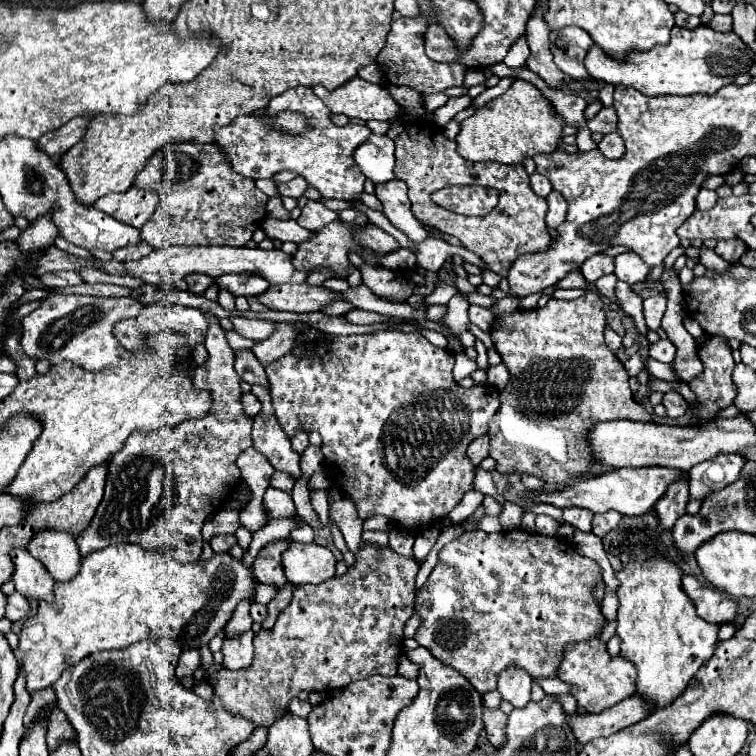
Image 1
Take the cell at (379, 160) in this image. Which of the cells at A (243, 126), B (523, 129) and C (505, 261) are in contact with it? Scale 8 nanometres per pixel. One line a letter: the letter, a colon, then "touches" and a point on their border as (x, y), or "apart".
A: touches (355, 160)
B: apart
C: touches (394, 160)

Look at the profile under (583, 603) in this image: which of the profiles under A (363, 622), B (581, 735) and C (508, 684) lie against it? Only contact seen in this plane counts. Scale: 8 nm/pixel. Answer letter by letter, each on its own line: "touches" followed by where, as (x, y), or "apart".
A: touches (414, 602)
B: apart
C: touches (510, 665)

